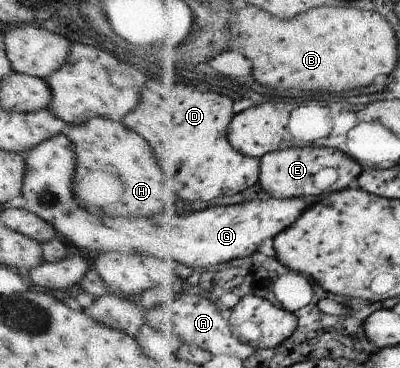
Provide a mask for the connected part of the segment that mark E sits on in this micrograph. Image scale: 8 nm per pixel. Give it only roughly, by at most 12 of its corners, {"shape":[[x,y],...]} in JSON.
{"shape":[[333,147],[268,153],[259,182],[279,199],[348,188],[363,163]]}

